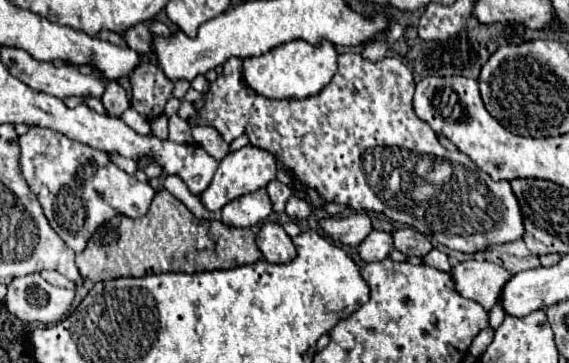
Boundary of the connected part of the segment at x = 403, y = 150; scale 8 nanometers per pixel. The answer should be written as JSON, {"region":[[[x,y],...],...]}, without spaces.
{"region":[[[341,54],[333,80],[317,96],[305,100],[267,100],[249,94],[243,84],[241,66],[243,60],[239,58],[227,60],[223,74],[211,84],[209,94],[205,94],[203,108],[187,120],[189,126],[211,126],[227,144],[245,134],[253,146],[277,156],[283,166],[295,172],[295,178],[301,184],[317,190],[325,202],[335,202],[355,212],[383,212],[387,218],[407,224],[451,250],[477,254],[525,236],[523,214],[511,184],[505,180],[495,182],[487,172],[473,164],[467,154],[459,150],[451,154],[445,150],[431,126],[415,116],[413,74],[397,58],[387,56],[369,62],[361,54]]]}

